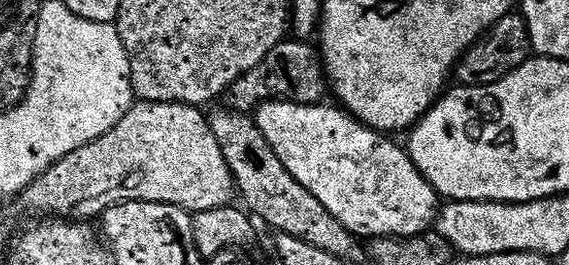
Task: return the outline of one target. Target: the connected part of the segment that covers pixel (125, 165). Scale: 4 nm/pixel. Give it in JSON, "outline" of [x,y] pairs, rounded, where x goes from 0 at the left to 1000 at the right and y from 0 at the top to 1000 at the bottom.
{"outline":[[[274,381],[264,404],[236,400],[234,415],[220,438],[220,453],[206,479],[197,479],[185,509],[176,509],[162,540],[151,540],[149,551],[135,558],[121,585],[114,585],[102,608],[79,660],[69,664],[49,709],[44,713],[44,766],[51,781],[65,781],[65,796],[97,796],[104,819],[114,819],[121,792],[127,808],[123,830],[156,834],[165,819],[183,815],[185,800],[195,781],[207,774],[255,774],[248,766],[292,766],[297,781],[313,781],[318,796],[339,796],[351,804],[355,796],[376,796],[387,781],[404,777],[413,751],[413,717],[409,709],[408,638],[402,630],[392,585],[392,562],[378,517],[369,453],[360,449],[362,423],[350,404],[332,404],[327,392]]]}

